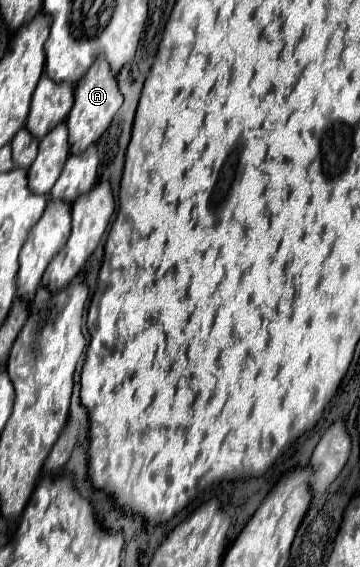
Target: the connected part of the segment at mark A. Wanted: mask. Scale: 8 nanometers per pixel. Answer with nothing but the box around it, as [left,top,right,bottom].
[66,55,122,153]

